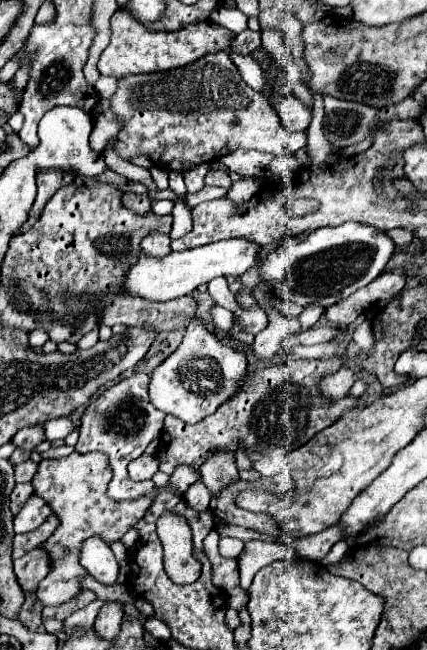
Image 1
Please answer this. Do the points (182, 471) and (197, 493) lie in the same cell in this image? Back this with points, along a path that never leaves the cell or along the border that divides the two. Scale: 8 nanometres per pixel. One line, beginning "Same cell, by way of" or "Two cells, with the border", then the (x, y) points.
Two cells, with the border (183, 495), (191, 485), (201, 480)

